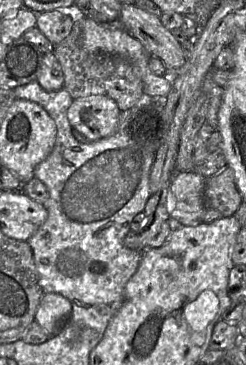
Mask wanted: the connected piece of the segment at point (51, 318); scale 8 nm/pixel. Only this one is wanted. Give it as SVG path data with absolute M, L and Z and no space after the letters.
M44 293L35 314L35 321L50 337L56 335L69 321L71 313L70 300L58 293Z

